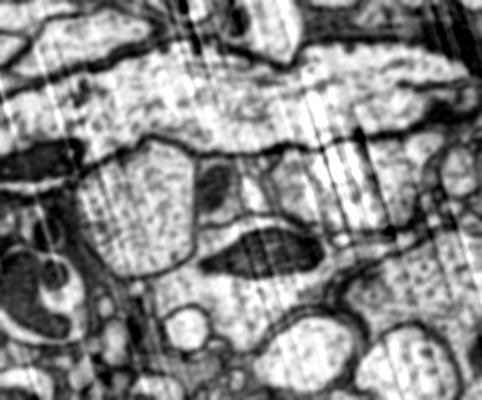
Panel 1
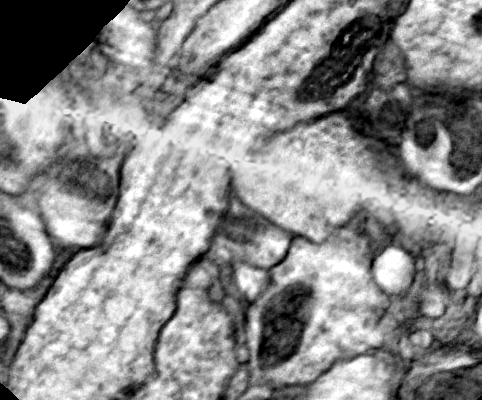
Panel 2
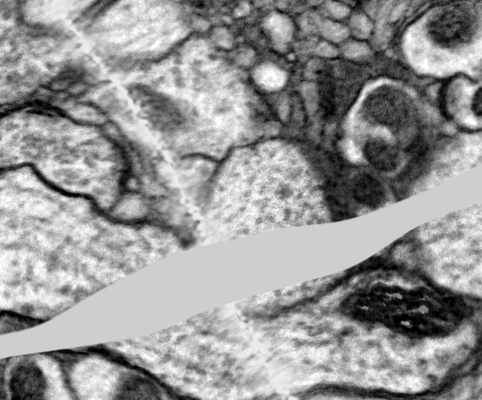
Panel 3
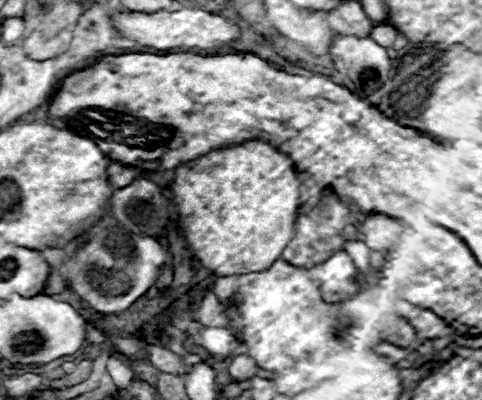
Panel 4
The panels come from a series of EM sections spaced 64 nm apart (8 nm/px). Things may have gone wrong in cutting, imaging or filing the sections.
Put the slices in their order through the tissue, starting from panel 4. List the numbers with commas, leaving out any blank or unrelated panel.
4, 3, 2, 1

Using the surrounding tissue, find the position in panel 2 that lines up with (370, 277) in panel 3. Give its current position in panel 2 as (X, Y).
(351, 91)

